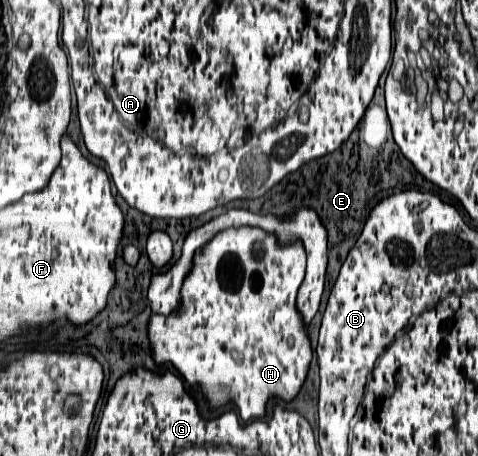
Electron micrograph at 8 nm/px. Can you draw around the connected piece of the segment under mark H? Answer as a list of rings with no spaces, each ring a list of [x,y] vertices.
[[[255,227],[225,229],[217,233],[217,237],[195,255],[193,271],[187,275],[181,289],[181,309],[169,317],[151,315],[149,341],[155,363],[171,363],[187,383],[201,387],[211,407],[233,401],[245,423],[263,417],[273,397],[291,401],[299,393],[311,363],[309,337],[296,308],[299,285],[304,276],[305,251],[301,243],[281,247],[273,235]]]

